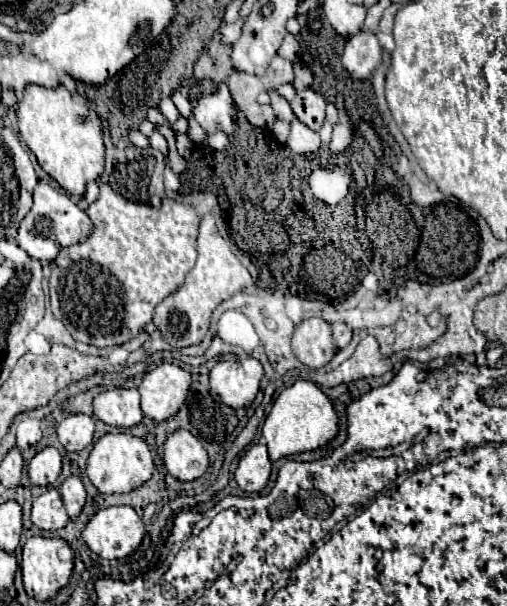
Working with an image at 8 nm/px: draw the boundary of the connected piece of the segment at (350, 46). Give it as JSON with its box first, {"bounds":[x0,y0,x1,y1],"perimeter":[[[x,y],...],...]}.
{"bounds":[342,30,382,78],"perimeter":[[[360,30],[352,34],[344,46],[342,52],[342,64],[354,78],[370,78],[372,70],[378,68],[382,58],[382,48],[378,44],[378,38],[374,32]]]}

